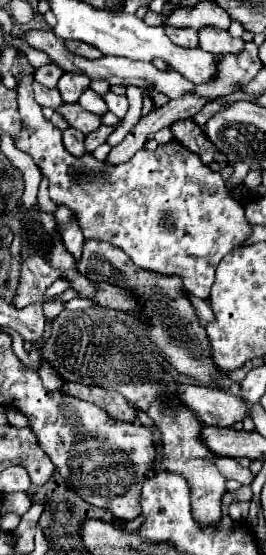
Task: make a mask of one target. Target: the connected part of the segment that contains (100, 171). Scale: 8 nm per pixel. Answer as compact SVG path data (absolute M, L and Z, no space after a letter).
M18 52L18 64L22 70L22 76L18 80L18 112L22 118L22 132L16 140L16 148L22 152L28 152L36 166L40 168L42 176L48 178L50 186L50 198L54 202L66 204L80 224L80 230L86 238L98 238L106 240L118 248L122 248L134 264L156 270L160 274L178 274L182 276L184 288L198 296L208 298L210 288L214 282L214 272L218 262L240 242L244 242L250 236L250 224L244 218L244 208L238 200L230 198L224 186L224 180L218 172L208 170L196 158L196 154L184 150L176 140L168 144L160 144L156 150L138 150L128 162L122 164L108 164L104 160L96 160L90 152L84 156L74 156L62 146L62 132L52 126L50 120L42 116L42 106L34 102L32 94L32 82L34 82L34 68L30 66L24 52Z

